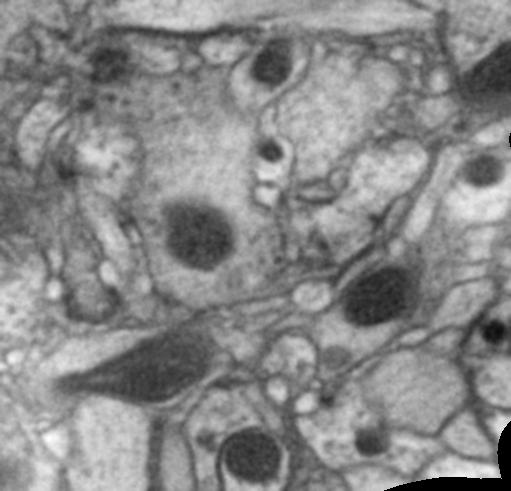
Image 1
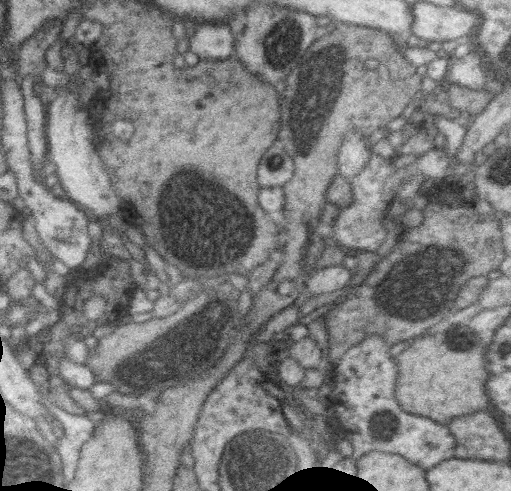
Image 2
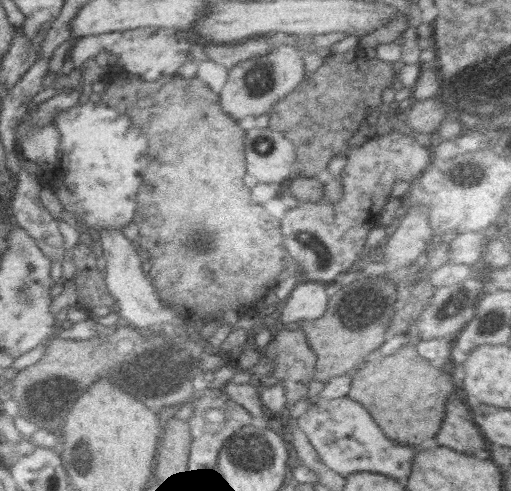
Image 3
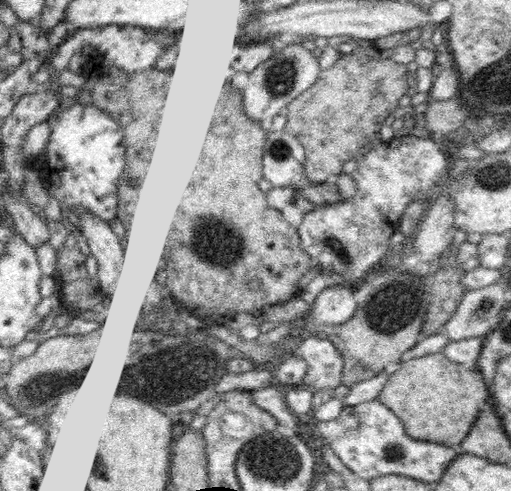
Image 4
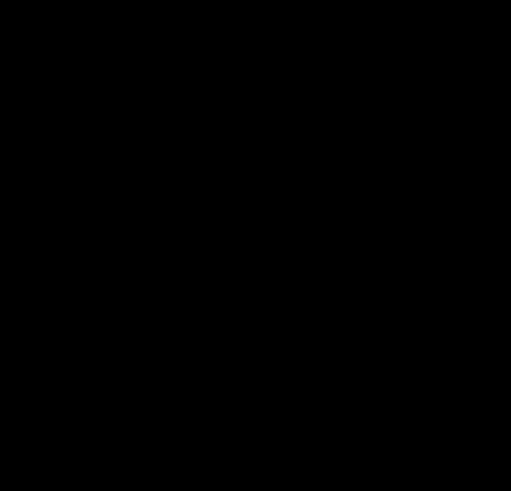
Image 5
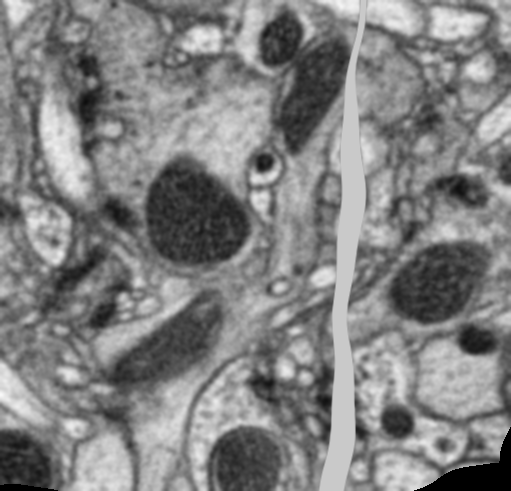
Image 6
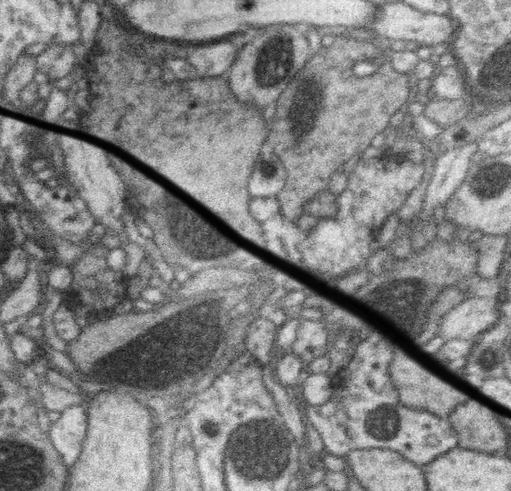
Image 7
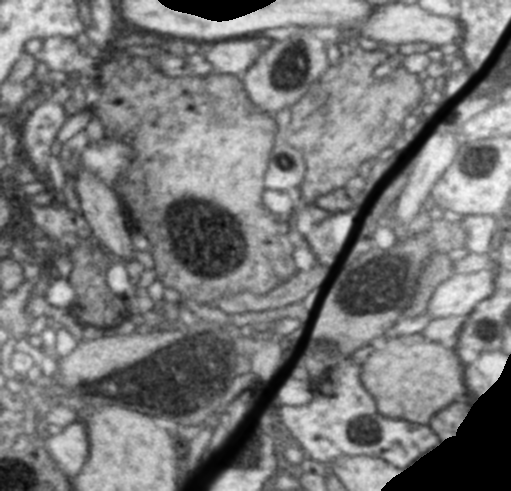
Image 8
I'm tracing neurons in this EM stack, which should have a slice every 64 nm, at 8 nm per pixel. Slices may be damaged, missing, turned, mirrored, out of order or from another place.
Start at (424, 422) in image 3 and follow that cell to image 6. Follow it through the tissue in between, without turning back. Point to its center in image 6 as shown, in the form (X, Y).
(463, 376)

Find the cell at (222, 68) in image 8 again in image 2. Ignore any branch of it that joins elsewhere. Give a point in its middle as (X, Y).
(215, 41)

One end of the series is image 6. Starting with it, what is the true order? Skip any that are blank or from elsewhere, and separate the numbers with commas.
6, 2, 7, 8, 1, 4, 3

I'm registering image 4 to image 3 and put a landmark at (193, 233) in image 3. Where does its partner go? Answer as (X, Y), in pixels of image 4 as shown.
(212, 238)

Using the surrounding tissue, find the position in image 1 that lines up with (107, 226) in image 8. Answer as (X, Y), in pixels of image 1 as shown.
(101, 222)

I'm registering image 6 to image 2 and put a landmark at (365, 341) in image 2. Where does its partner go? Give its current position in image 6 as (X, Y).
(374, 342)

